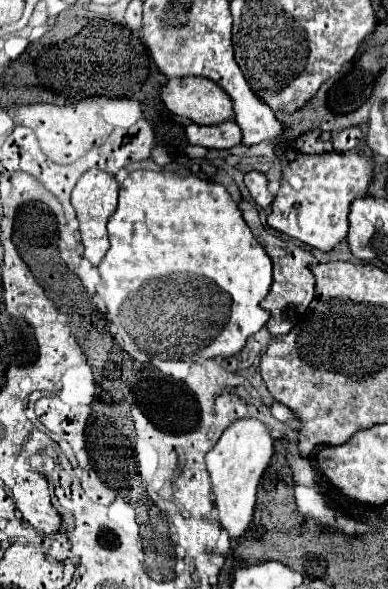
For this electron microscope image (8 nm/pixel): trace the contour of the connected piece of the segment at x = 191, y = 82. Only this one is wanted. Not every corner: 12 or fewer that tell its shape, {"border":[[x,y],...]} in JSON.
{"border":[[172,77],[160,99],[198,125],[234,119],[226,93],[206,77]]}

